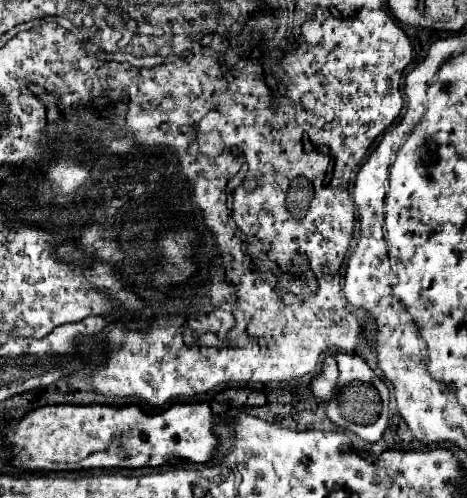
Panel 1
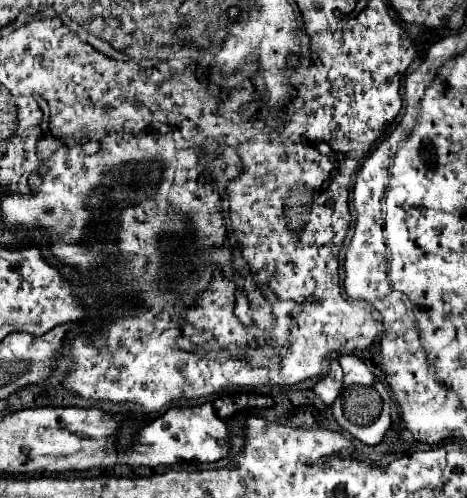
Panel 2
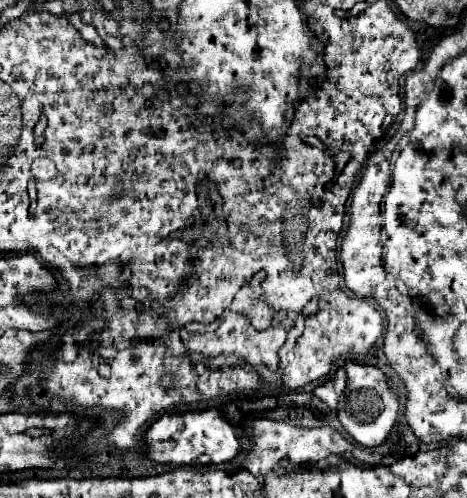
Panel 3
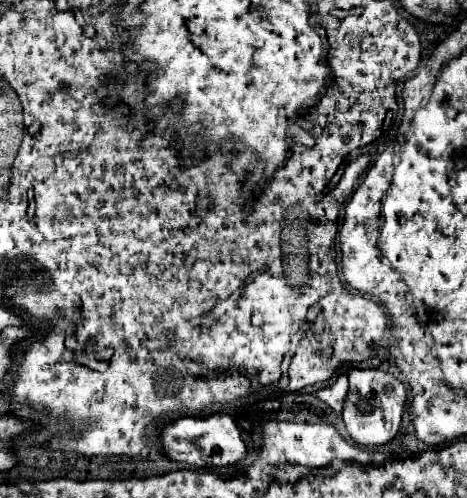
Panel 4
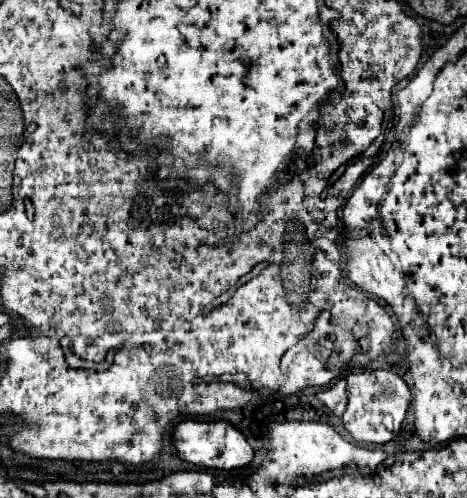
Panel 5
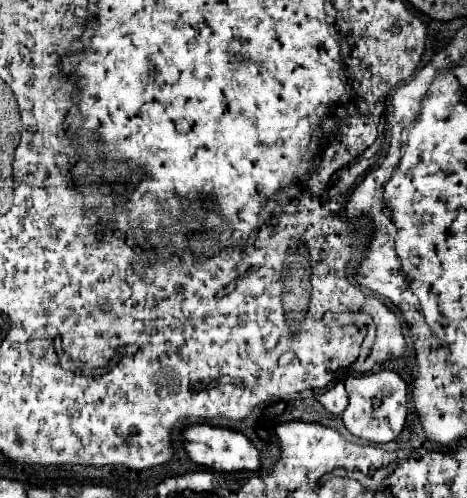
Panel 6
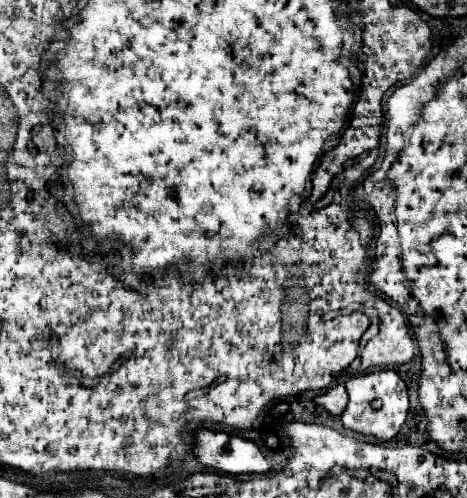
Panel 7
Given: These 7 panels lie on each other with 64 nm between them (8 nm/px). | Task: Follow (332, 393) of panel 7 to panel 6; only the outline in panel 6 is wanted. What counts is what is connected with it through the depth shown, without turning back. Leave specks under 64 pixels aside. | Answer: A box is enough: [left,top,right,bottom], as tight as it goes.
[318,382,348,414]

